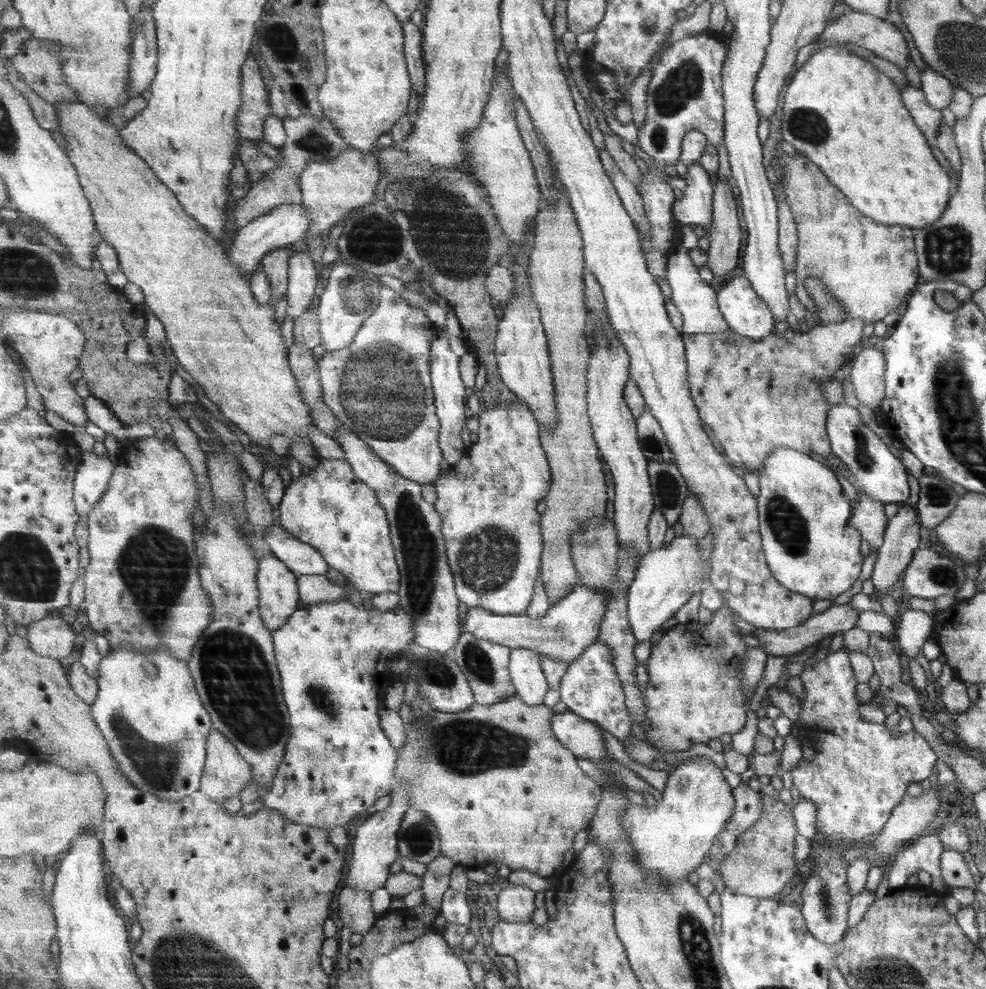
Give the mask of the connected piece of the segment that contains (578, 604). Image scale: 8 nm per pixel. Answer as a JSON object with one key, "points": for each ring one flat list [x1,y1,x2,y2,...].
{"points":[[575,586,569,595,551,605,547,616,532,619,529,615,496,615,484,608,468,608,463,630,480,639,504,644,509,648,527,648,571,665,598,638,606,616,608,592,596,586]]}

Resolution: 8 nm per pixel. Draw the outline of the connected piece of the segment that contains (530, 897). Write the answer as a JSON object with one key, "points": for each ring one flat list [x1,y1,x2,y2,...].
{"points":[[505,882,497,894,497,911,501,921,509,923,529,923,537,910,534,890]]}

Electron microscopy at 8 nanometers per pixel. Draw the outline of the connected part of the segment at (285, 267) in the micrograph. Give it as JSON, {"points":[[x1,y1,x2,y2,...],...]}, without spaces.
{"points":[[277,248,262,258,261,268,268,274,271,281,270,304,272,307,281,296,286,296,288,293,290,257,293,254,285,248]]}

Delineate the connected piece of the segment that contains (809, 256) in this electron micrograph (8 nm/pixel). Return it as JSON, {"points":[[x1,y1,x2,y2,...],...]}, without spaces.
{"points":[[778,151,773,164,780,175,784,201,789,205,795,223,794,294,804,309,813,316,818,314,816,304,803,284,807,278,816,278,844,308,845,319,859,318,864,324,871,324,895,310,917,285,920,276,913,252,913,230,875,223,859,214,819,167,801,153,788,155]]}

